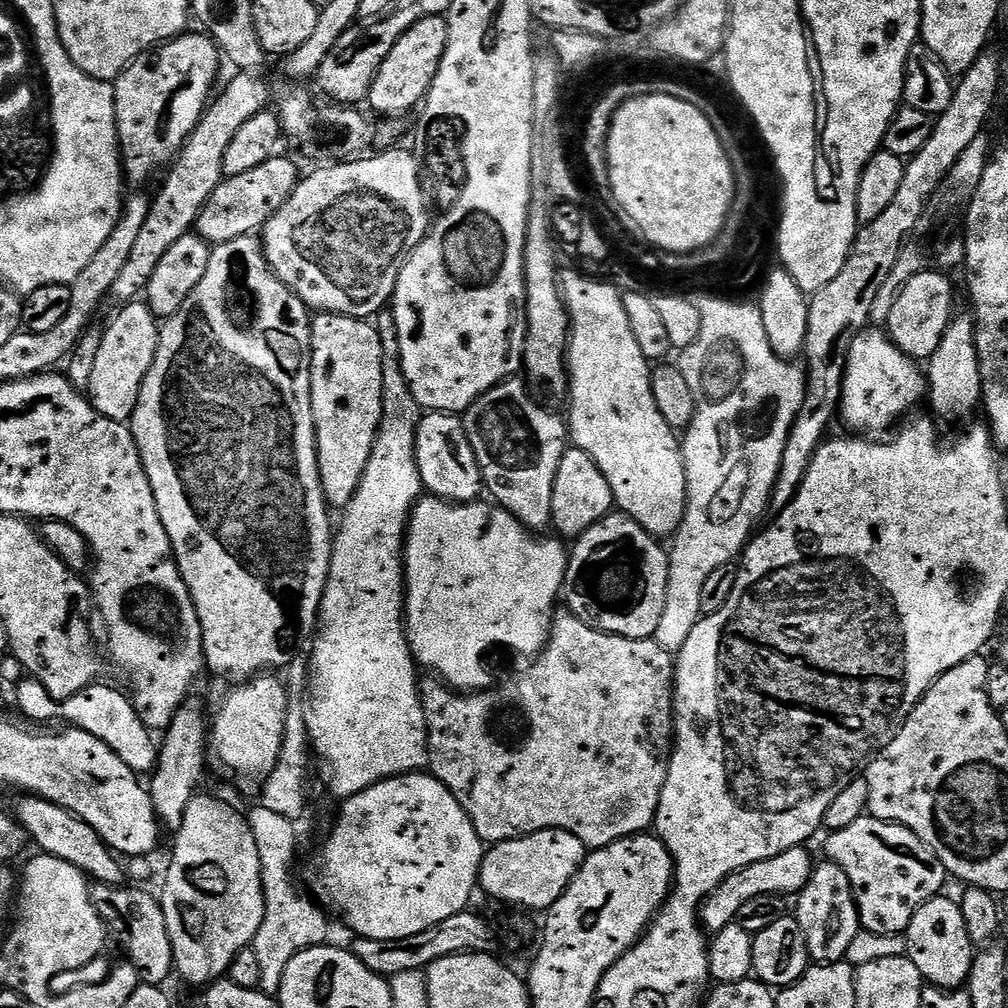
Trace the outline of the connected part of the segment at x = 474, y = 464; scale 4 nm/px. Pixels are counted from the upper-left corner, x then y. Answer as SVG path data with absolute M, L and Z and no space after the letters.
M450 412L421 415L416 435L416 461L425 493L439 500L450 500L453 504L470 504L481 499L484 479L478 458L474 458L474 446L470 446L464 421L459 415Z

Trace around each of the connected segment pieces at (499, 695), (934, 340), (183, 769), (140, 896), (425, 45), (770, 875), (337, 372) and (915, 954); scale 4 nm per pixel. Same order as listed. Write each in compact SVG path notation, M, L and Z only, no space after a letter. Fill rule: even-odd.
M560 610L552 617L552 629L544 649L531 661L532 664L517 680L508 680L501 688L495 686L487 690L467 694L453 690L436 678L419 681L420 701L426 714L428 727L428 768L431 775L458 798L462 810L472 819L478 838L485 845L501 844L514 838L529 836L542 830L557 828L574 834L584 843L585 849L605 848L627 836L647 833L655 825L656 811L664 783L668 777L668 767L672 761L674 747L674 656L662 650L655 639L635 640L622 638L609 632L600 632L586 626L578 617L567 610Z
M921 270L902 286L894 298L886 325L886 331L894 343L917 362L927 362L934 350L938 350L938 342L954 315L952 284L943 276L943 271L937 271Z
M191 706L180 708L163 736L164 744L162 740L158 748L158 767L150 776L150 791L156 819L165 829L175 830L184 821L186 806L190 806L194 793L199 789L196 787L204 774L204 748L206 752L206 745L210 740L206 716L204 720L203 714Z
M93 883L91 885L92 901L94 902L94 910L98 910L109 933L118 931L120 924L124 927L124 944L128 947L128 956L132 959L137 974L141 976L139 979L145 984L160 986L165 983L163 980L168 975L171 977L174 972L174 950L170 946L170 930L166 930L166 914L159 899L155 895L151 896L150 893L143 892L140 888L143 887Z
M431 16L414 22L414 26L410 26L410 30L406 30L398 42L394 42L394 50L386 54L386 62L382 62L372 88L368 91L367 107L381 112L384 118L396 118L392 116L400 116L412 107L415 109L428 95L434 74L438 74L447 37L448 22L444 16Z
M807 847L791 848L774 858L766 858L762 862L754 862L750 866L741 868L739 872L730 874L722 881L709 896L705 897L700 906L700 922L708 934L715 934L724 929L727 924L735 921L738 910L750 902L750 898L763 896L791 897L800 893L806 882L812 877L814 859L808 853ZM792 892L792 893L791 893Z
M322 312L312 316L310 402L314 410L316 453L324 499L332 510L343 510L354 498L366 462L374 450L384 417L380 329L368 320Z
M944 894L938 895L916 911L906 933L906 955L914 962L914 966L918 966L918 970L931 987L960 990L968 982L974 945L970 934L966 934L966 918L962 918L959 903L955 899L947 900L946 897Z

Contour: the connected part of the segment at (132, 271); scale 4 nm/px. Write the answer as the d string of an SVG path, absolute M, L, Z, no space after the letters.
M240 72L239 74L236 74L236 77L233 78L232 81L229 82L228 85L225 86L224 89L221 87L219 89L218 95L209 103L208 107L204 110L204 116L200 121L198 122L198 126L192 133L190 134L190 138L185 142L183 148L180 149L180 155L176 157L174 163L171 165L171 168L169 169L169 174L164 186L161 188L160 193L157 194L156 200L155 196L154 199L149 203L148 206L148 213L146 214L146 226L142 226L142 231L138 234L138 239L136 239L135 245L132 248L132 251L130 253L130 258L126 262L126 266L122 269L122 274L118 274L118 282L114 282L114 286L112 287L110 296L111 299L114 301L117 300L117 305L123 306L125 304L131 304L133 301L137 299L136 296L145 291L147 289L148 283L150 282L150 278L154 274L155 268L158 267L158 262L163 258L166 254L166 250L170 250L170 246L174 246L174 242L178 242L178 238L182 238L183 236L189 235L195 229L196 226L196 219L198 218L198 214L202 210L202 206L206 206L206 202L210 198L210 194L214 194L214 190L218 190L218 186L220 183L222 183L225 180L224 171L222 170L222 158L226 158L226 146L230 146L231 139L234 138L234 134L238 134L238 129L243 125L243 123L247 122L249 118L254 118L254 114L258 114L259 112L265 111L269 107L270 104L270 92L268 96L268 84L266 81L263 80L262 77L260 77L260 74L253 74L251 72Z

